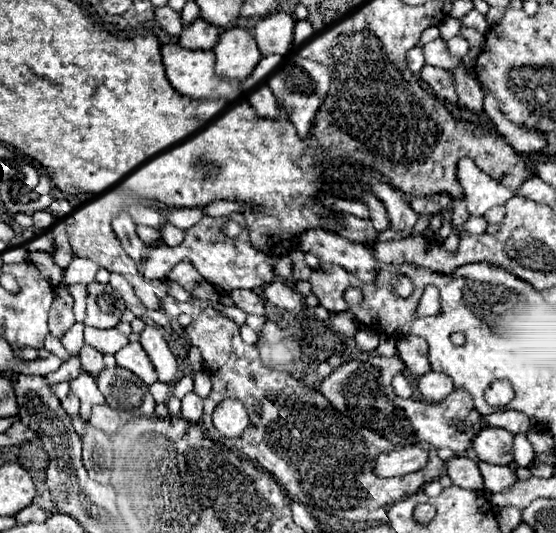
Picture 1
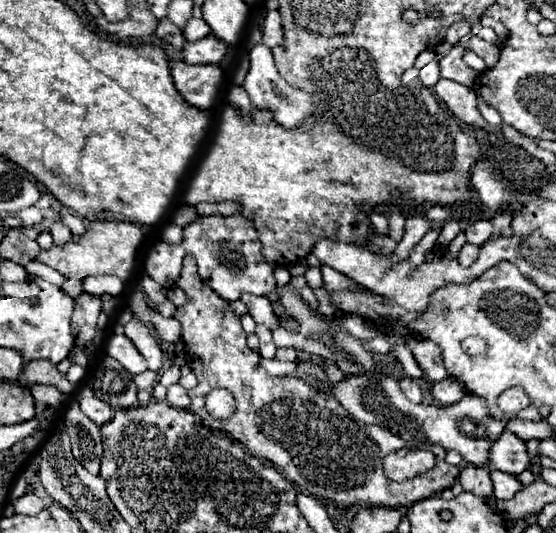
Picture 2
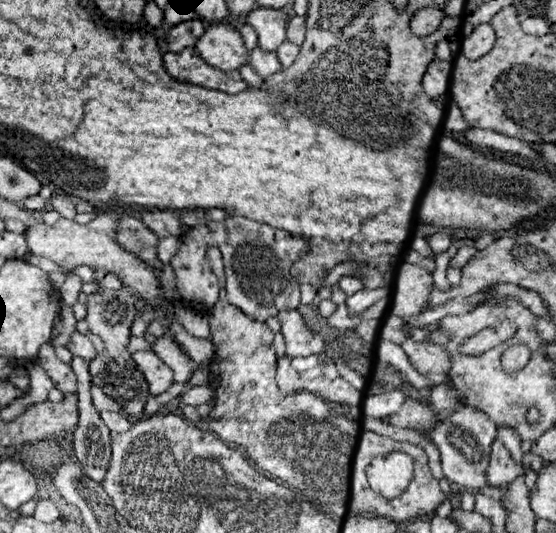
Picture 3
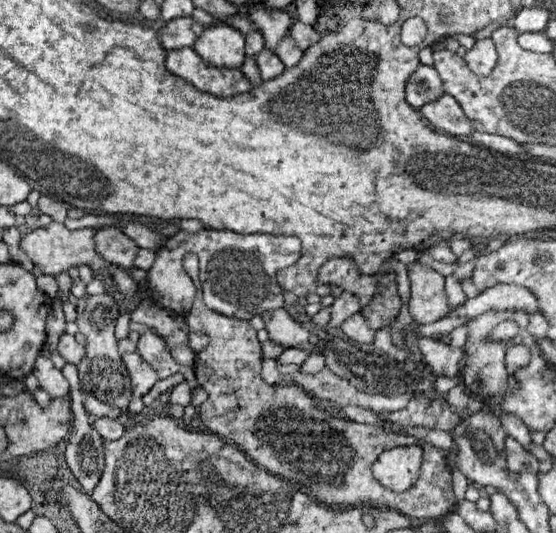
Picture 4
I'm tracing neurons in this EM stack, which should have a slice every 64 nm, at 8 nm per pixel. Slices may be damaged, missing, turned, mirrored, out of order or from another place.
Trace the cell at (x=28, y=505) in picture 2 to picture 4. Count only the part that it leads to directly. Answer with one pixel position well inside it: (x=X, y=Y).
(x=42, y=528)

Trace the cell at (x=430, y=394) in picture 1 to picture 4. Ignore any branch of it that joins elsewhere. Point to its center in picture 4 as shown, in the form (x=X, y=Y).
(x=458, y=398)

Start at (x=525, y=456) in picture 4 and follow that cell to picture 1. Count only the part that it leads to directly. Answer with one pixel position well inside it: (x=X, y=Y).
(x=493, y=446)

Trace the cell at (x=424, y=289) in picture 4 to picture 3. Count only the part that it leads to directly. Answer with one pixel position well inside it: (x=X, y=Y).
(x=414, y=283)

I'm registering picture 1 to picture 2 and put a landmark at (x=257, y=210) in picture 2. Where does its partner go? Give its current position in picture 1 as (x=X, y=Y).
(x=247, y=209)

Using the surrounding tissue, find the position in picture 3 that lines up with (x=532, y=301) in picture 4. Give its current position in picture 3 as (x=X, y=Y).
(x=528, y=301)

